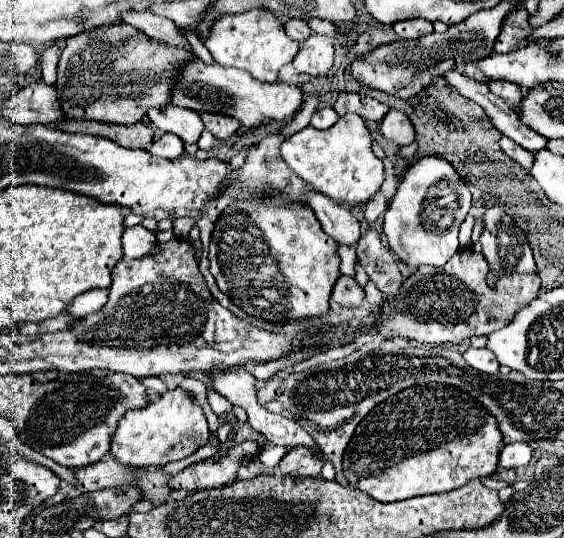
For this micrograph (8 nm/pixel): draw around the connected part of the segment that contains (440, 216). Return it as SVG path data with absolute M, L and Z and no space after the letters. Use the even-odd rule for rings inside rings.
M423 157L415 165L411 165L403 179L397 185L397 193L387 205L387 211L383 215L383 233L387 237L387 243L391 251L397 255L399 261L409 265L411 269L417 269L421 265L431 265L431 267L443 267L457 251L459 251L459 225L465 221L467 211L471 207L471 193L467 185L463 185L461 177L447 165L447 161L439 157Z

